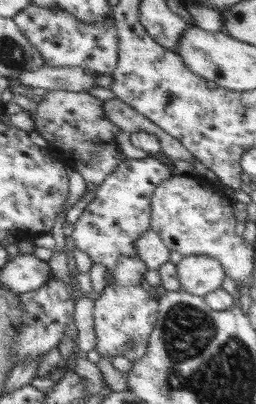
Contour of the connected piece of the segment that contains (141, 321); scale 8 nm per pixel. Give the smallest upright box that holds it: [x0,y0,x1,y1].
[72,159,176,363]

